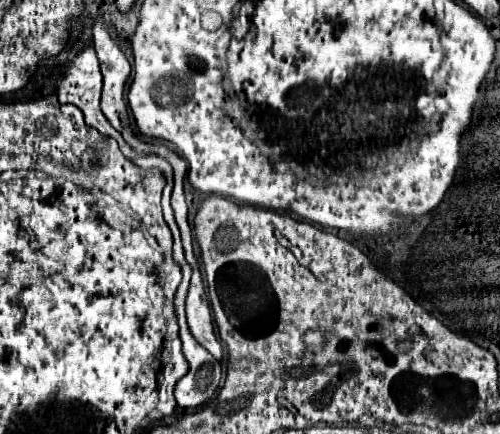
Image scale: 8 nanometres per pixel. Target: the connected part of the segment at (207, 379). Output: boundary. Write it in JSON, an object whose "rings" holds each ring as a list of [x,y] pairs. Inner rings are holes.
{"rings":[[[167,208],[167,210],[163,210],[163,214],[165,214],[165,222],[169,224],[169,228],[173,232],[173,240],[175,240],[173,242],[173,260],[175,260],[175,264],[183,272],[183,280],[181,280],[181,284],[177,288],[177,294],[175,294],[175,316],[177,316],[177,324],[179,324],[179,336],[181,336],[181,342],[183,342],[183,356],[189,362],[189,374],[185,374],[185,378],[181,378],[181,382],[177,382],[177,386],[175,386],[175,398],[177,398],[179,406],[183,406],[183,408],[195,408],[195,406],[207,402],[217,392],[219,380],[221,380],[221,364],[205,348],[201,348],[201,344],[197,344],[197,340],[191,336],[191,332],[187,328],[187,322],[185,322],[185,294],[187,294],[187,286],[189,286],[189,278],[191,278],[191,268],[185,262],[185,256],[183,256],[179,226],[177,226],[177,222],[173,218],[173,210]]]}

